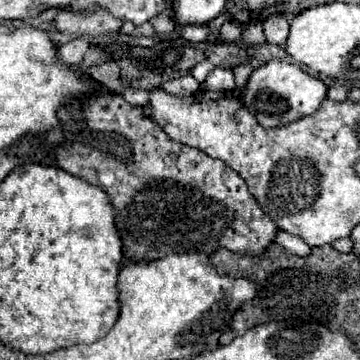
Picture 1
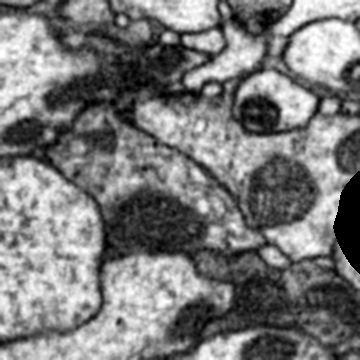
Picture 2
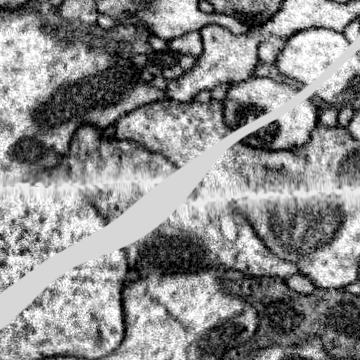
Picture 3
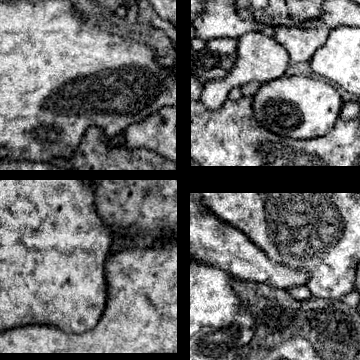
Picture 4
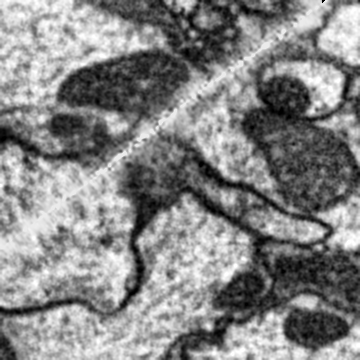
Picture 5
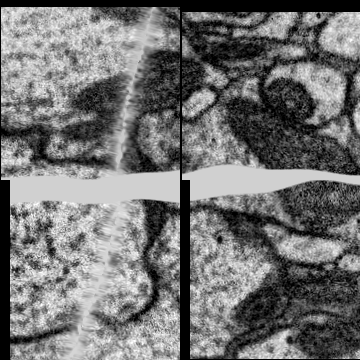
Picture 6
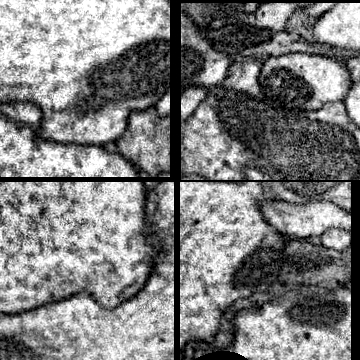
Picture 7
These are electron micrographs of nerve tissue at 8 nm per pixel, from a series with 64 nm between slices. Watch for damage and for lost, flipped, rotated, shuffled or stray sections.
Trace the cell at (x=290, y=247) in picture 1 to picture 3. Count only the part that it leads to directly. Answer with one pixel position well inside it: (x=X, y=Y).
(x=297, y=283)

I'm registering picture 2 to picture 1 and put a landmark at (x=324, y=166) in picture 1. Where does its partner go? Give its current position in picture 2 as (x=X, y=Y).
(x=306, y=181)

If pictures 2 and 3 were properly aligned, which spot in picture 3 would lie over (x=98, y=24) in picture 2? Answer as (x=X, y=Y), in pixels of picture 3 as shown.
(x=83, y=32)

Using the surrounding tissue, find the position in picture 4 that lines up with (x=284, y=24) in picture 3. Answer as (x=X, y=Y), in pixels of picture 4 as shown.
(x=316, y=26)

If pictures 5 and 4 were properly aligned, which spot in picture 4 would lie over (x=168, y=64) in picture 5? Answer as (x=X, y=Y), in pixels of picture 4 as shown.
(x=161, y=75)

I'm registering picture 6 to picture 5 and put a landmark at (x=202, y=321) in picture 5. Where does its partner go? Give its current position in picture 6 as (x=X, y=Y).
(x=211, y=344)

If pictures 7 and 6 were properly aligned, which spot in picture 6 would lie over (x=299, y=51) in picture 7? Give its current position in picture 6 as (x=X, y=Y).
(x=305, y=60)

